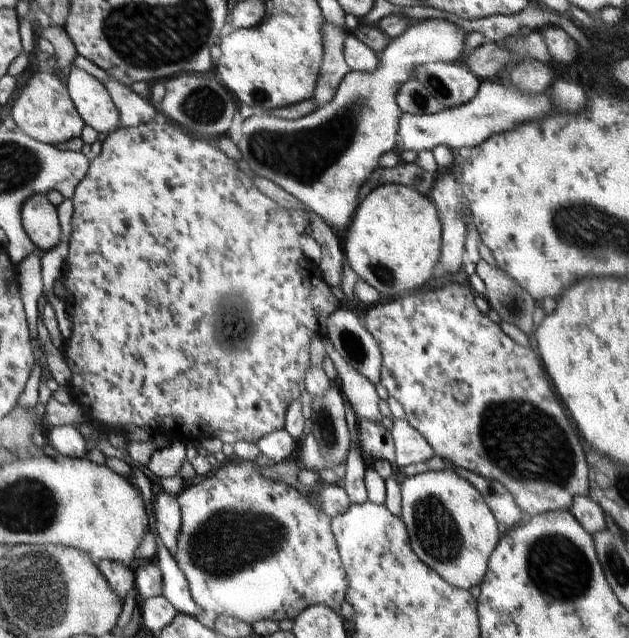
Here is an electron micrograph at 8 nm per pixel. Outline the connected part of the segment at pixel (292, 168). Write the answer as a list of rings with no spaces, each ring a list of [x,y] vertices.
[[[425,19],[424,21],[416,20],[416,23],[412,25],[412,27],[408,27],[400,37],[395,38],[390,42],[390,45],[384,49],[384,52],[381,53],[381,66],[376,67],[376,71],[370,73],[362,73],[351,71],[349,72],[339,84],[337,88],[336,94],[334,95],[334,99],[330,101],[330,103],[326,103],[326,105],[322,105],[320,109],[315,109],[313,113],[306,115],[298,120],[284,120],[278,117],[272,117],[269,111],[257,111],[253,114],[249,119],[246,119],[244,123],[242,123],[242,135],[240,135],[240,139],[238,139],[238,143],[236,146],[238,147],[242,160],[246,161],[249,165],[250,169],[259,177],[264,177],[273,183],[276,183],[278,187],[282,187],[284,191],[290,193],[290,195],[294,195],[298,201],[302,201],[302,204],[306,205],[307,209],[314,211],[319,216],[319,219],[323,220],[328,227],[331,228],[331,232],[333,232],[336,236],[340,237],[341,241],[343,239],[343,235],[350,225],[350,221],[352,221],[352,217],[354,216],[354,211],[356,211],[356,207],[358,205],[358,189],[366,183],[366,179],[374,173],[374,171],[379,168],[379,160],[384,153],[388,153],[390,151],[394,151],[396,147],[399,146],[399,136],[398,136],[398,121],[402,116],[402,111],[400,107],[398,107],[396,102],[396,93],[402,82],[406,82],[414,71],[414,67],[418,67],[418,65],[426,65],[432,62],[454,62],[457,63],[459,59],[462,57],[462,53],[465,47],[465,40],[467,34],[456,25],[456,23],[452,23],[452,21],[448,21],[448,19]]]

